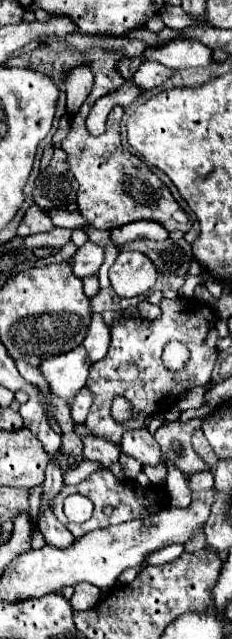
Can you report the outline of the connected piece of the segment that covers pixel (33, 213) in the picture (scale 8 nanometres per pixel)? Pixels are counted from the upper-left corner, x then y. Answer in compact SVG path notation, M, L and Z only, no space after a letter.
M35 203L25 211L19 227L17 227L17 237L27 237L33 233L45 233L53 231L55 225L51 225L51 219L47 217L47 211L39 209Z

